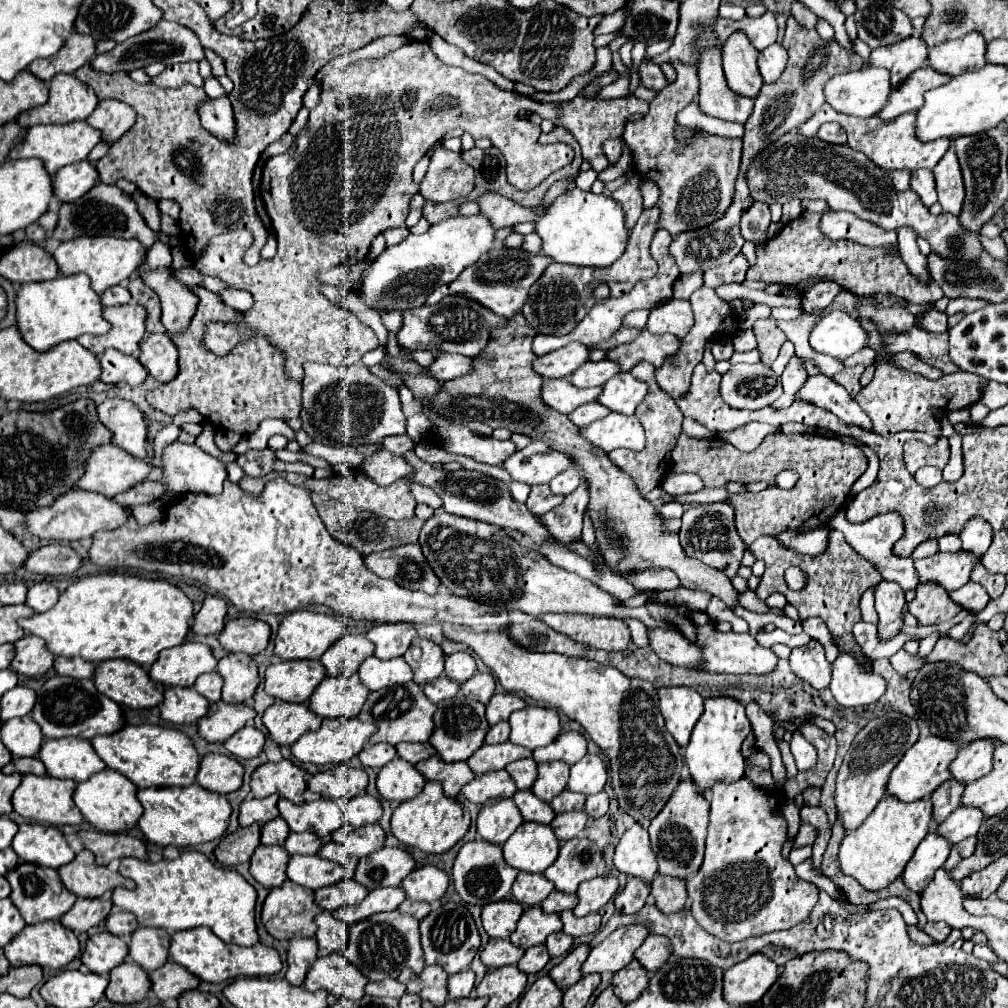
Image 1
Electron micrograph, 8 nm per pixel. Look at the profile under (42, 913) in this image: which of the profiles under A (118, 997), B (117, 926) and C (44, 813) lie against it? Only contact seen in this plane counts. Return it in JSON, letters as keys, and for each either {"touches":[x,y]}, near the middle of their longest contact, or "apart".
{"A":"apart","B":"apart","C":"apart"}

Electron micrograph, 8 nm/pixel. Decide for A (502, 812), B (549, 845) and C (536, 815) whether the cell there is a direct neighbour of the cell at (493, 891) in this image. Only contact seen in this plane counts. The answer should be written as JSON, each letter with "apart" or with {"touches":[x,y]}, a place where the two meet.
{"A":{"touches":[489,841]},"B":{"touches":[506,862]},"C":"apart"}

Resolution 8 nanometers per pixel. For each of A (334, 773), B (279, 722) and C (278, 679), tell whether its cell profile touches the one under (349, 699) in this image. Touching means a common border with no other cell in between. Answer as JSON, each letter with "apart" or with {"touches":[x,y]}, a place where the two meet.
{"A":"apart","B":{"touches":[314,711]},"C":{"touches":[314,689]}}

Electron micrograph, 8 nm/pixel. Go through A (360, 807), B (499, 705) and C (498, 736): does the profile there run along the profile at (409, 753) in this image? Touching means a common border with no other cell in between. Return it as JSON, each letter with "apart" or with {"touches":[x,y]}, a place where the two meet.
{"A":"apart","B":"apart","C":"apart"}

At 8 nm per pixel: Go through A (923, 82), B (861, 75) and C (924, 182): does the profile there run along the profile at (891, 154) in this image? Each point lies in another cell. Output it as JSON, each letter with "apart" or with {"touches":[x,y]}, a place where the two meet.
{"A":{"touches":[895,117]},"B":{"touches":[847,113]},"C":{"touches":[922,167]}}

